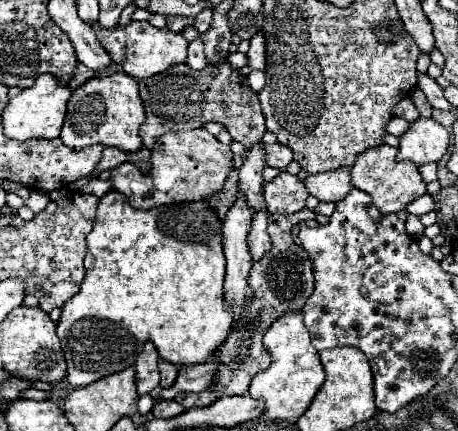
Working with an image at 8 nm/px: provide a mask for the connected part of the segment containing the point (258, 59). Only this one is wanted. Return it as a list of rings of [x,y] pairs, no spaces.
[[[258,32],[250,40],[250,50],[248,50],[246,56],[248,56],[248,66],[250,68],[264,70],[264,66],[266,66],[266,54],[264,54],[264,36],[262,36],[262,32]]]

